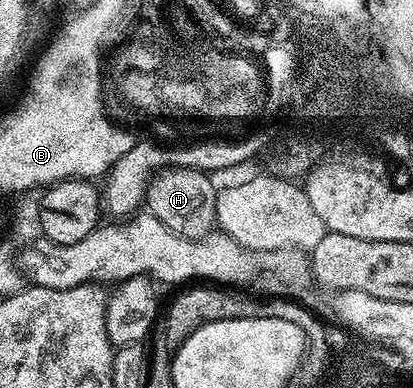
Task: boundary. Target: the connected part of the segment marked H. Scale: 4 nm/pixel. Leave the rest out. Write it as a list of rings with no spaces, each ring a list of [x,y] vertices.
[[[168,167],[159,170],[146,187],[145,210],[164,221],[164,225],[168,225],[168,229],[172,229],[177,235],[189,239],[203,239],[216,227],[218,191],[209,178],[211,176],[207,172],[196,167]]]

